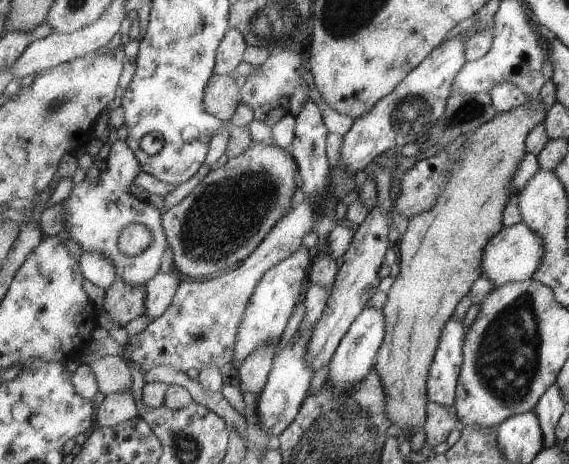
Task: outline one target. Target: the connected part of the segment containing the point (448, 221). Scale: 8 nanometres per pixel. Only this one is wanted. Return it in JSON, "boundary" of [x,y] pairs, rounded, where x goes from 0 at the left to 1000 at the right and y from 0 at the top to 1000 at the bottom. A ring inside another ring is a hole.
{"boundary":[[[947,211],[931,213],[921,228],[896,241],[880,241],[865,263],[842,272],[830,287],[830,297],[819,306],[815,332],[798,358],[784,409],[780,418],[773,418],[766,444],[722,470],[715,498],[703,511],[699,582],[691,614],[680,629],[682,651],[673,664],[680,709],[675,737],[664,756],[659,795],[668,806],[682,856],[678,892],[689,914],[708,918],[707,938],[712,944],[721,944],[736,920],[749,918],[756,864],[750,823],[773,746],[777,713],[794,690],[808,647],[824,634],[840,599],[849,593],[847,560],[854,528],[888,489],[884,468],[888,448],[900,433],[900,388],[909,379],[910,362],[928,330],[924,300],[946,267],[958,263],[960,252],[956,220]]]}

